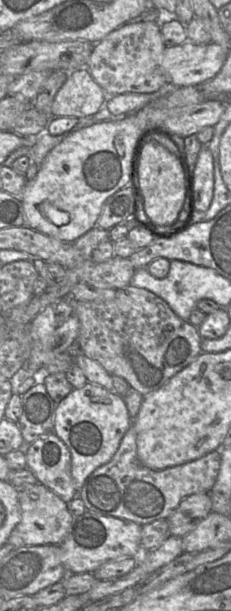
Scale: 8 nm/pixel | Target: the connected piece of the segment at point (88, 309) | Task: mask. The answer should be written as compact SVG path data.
M128 285L116 289L115 297L108 301L67 299L80 322L77 351L98 362L110 375L125 379L142 396L162 387L202 353L198 327L178 317L149 290Z

